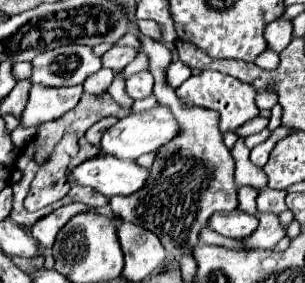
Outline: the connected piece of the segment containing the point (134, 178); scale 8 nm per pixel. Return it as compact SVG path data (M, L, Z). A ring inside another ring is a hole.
M98 155L96 159L78 165L72 171L72 177L80 185L88 185L106 197L114 197L140 191L148 179L148 169L140 167L136 161Z

